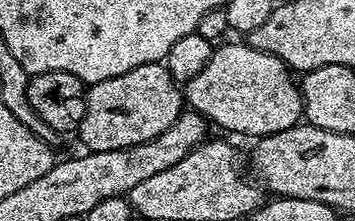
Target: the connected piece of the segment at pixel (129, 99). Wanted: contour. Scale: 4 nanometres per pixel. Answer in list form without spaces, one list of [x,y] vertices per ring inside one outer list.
[[[159,62],[142,64],[138,68],[130,68],[130,72],[122,76],[87,87],[78,137],[88,152],[106,152],[142,144],[166,132],[166,128],[178,120],[185,106],[181,87],[172,79],[167,66]]]

